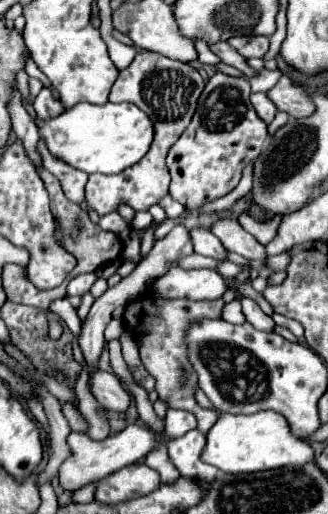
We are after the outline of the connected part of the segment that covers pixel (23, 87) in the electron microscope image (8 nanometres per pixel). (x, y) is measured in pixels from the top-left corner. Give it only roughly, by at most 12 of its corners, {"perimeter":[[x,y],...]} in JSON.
{"perimeter":[[25,70],[17,73],[17,88],[22,94],[26,110],[36,118],[30,106],[29,76]]}

